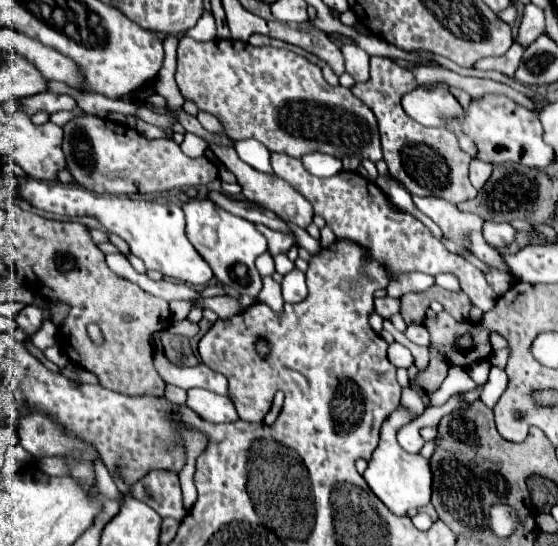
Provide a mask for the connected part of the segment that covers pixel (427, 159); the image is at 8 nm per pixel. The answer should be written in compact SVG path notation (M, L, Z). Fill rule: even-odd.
M372 56L370 80L364 84L354 84L352 94L372 108L378 120L378 128L380 128L384 162L388 164L392 178L400 180L410 194L434 196L450 204L472 200L476 196L476 188L468 180L468 166L472 162L472 156L466 156L466 152L458 148L458 140L454 132L450 132L448 128L420 126L410 116L406 116L406 112L400 106L402 94L412 92L416 86L418 82L414 80L414 76L410 76L410 70L400 68L390 58Z

